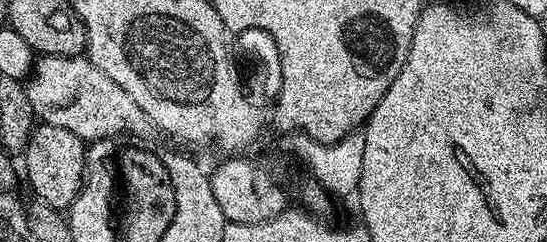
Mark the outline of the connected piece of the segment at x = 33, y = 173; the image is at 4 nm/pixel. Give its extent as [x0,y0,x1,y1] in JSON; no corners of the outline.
[25,123,86,209]

